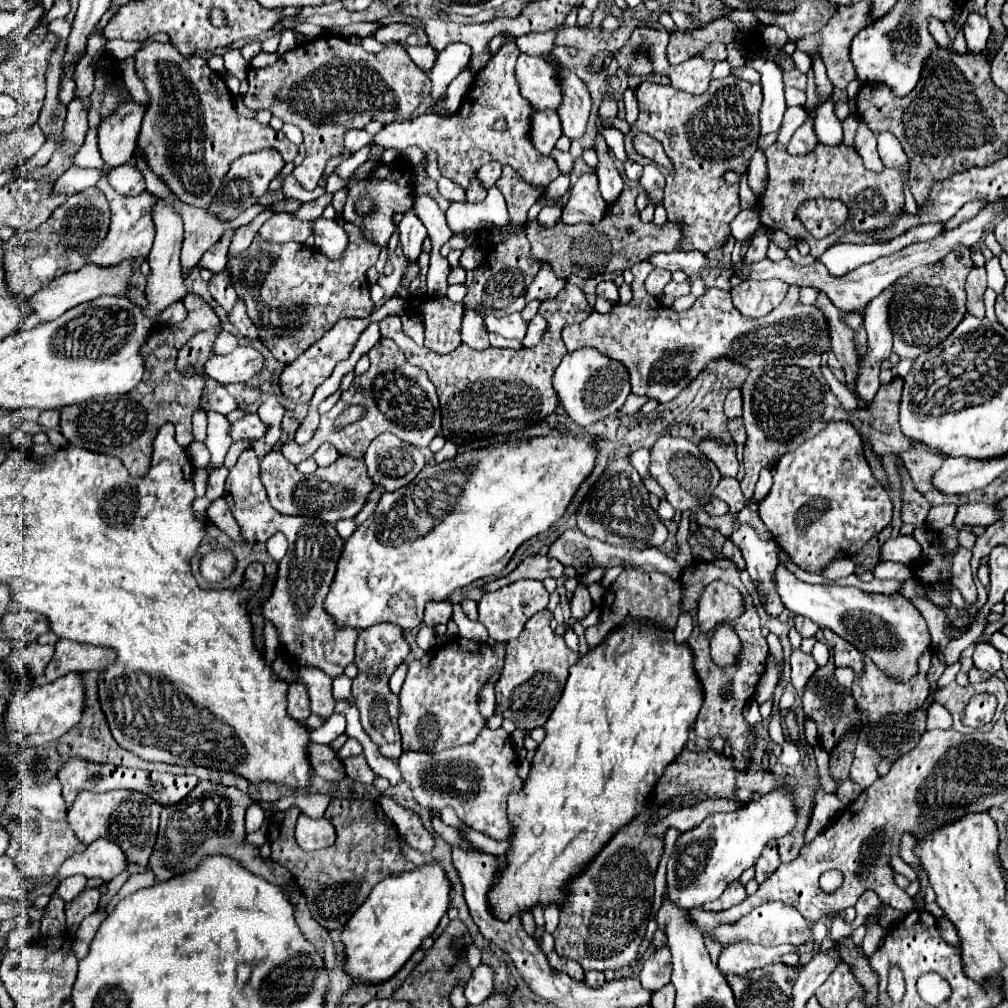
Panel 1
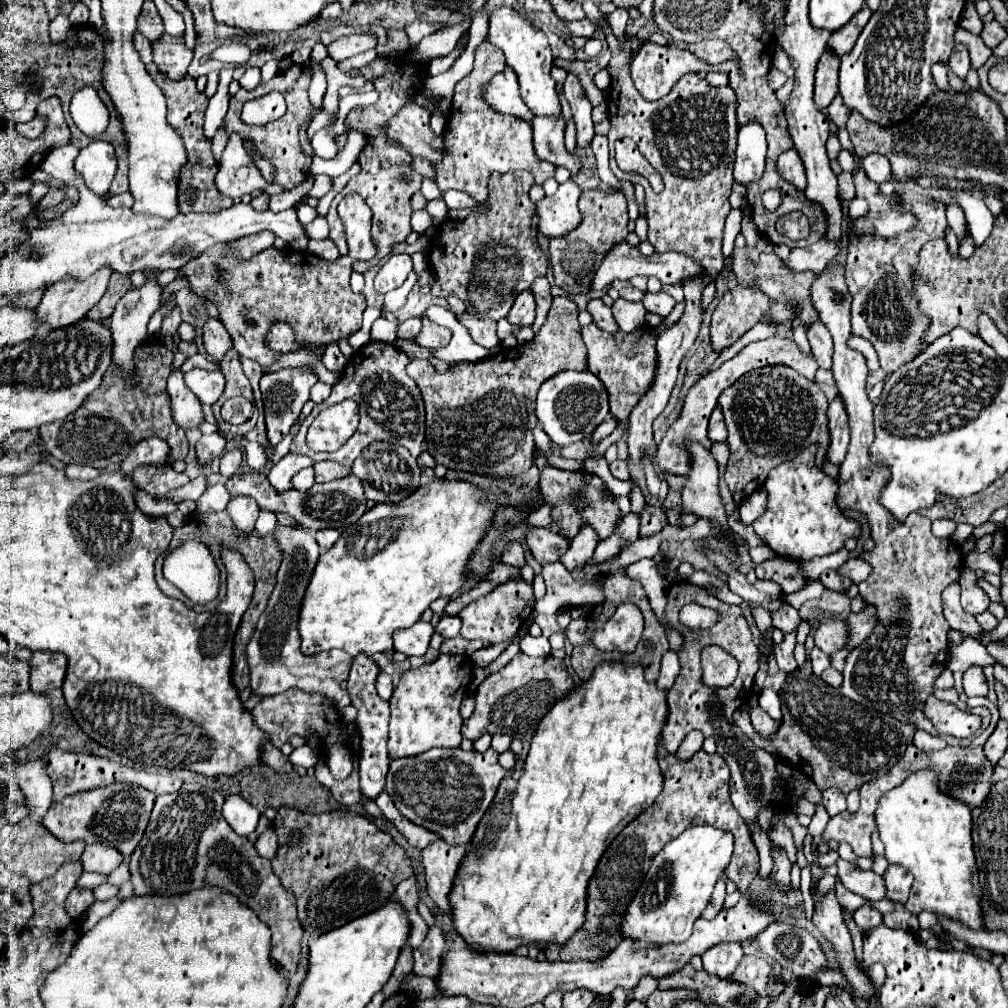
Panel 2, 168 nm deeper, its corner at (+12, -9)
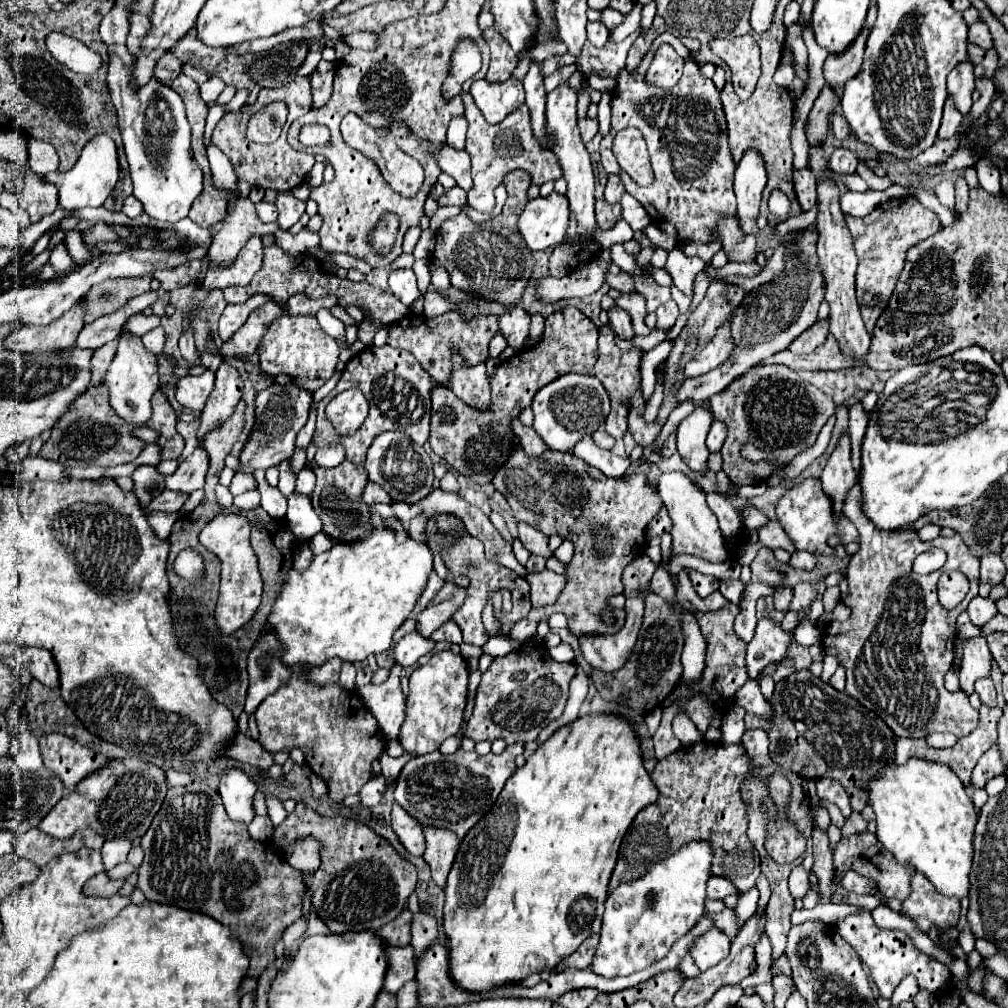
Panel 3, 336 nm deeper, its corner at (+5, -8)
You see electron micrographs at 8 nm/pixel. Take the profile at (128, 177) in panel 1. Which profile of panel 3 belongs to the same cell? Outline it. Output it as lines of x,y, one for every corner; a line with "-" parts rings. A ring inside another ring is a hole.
129,196
129,198
125,198
125,202
123,202
123,212
125,212
129,218
135,218
135,216
143,214
143,206
139,204
139,200
135,200
135,196

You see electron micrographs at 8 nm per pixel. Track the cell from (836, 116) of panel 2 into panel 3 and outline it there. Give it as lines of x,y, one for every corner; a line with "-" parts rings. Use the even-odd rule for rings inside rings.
833,114
831,126
833,126
833,134
835,134
839,140
845,140
845,138
849,136
849,124
847,124
847,120
845,120
841,114

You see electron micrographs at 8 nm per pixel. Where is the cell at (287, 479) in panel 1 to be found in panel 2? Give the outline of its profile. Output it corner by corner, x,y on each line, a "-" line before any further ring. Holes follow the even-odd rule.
240,473
240,475
232,475
226,483
228,491
232,495
250,495
258,501
258,505
264,511
274,511
274,513
288,513
288,517
292,517
298,525
310,529
310,531
320,531
326,527
332,529
340,529
344,531
346,527
354,525
366,511
366,497
362,491
362,483
358,477
348,475
340,481
328,481
328,483
314,483
310,491
296,491
296,489
288,489
284,493
276,493
276,489
272,489
272,483
268,481
268,477
264,473

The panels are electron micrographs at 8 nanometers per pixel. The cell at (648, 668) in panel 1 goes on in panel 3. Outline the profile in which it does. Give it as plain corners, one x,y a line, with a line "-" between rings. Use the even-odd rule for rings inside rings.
591,714
587,718
579,718
563,728
559,728
547,742
543,742
535,754
525,762
523,768
519,768
505,784
503,792
499,794
497,802
489,810
489,814
479,820
467,836
461,840
459,852
455,856
455,864
449,872
447,884
445,884
445,908
443,908
443,930
447,936
447,948
449,948
449,972
455,980
457,988
463,988
467,992
485,992
499,988
503,984
517,984
523,982
529,974
539,974
543,970
553,970
555,964
559,964
563,958
573,954
583,940
587,940
593,934
599,934
601,930
601,918
603,918
603,904
607,898
607,886
611,872
615,868
621,840
637,816
639,810
655,802
659,796
651,776
643,768
643,758
639,750
639,740
633,732
633,726
615,714

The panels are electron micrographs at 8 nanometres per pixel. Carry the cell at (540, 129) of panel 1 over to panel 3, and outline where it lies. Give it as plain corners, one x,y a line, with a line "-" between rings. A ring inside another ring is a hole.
567,82
559,84
553,92
547,94
547,130
555,138
553,140
553,148
555,148
553,154
559,158
559,164
563,168
563,178
567,180
567,186
569,186
567,198
569,198
569,208
571,208
571,224
567,226
567,236
565,236
563,242
571,244
571,240
583,240
583,236
595,236
595,240
599,240
599,244
604,249
609,249
611,244
617,244
617,242
623,244
623,242
631,240
633,238
633,230
623,219
607,231
595,228
595,214
593,214
595,176
593,176
593,170
591,170
589,152
585,150
585,146
581,142
581,136
579,136
575,104
577,104
577,92

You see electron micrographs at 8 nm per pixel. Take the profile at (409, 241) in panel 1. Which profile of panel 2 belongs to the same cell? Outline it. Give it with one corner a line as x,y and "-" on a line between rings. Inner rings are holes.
400,253
400,255
390,257
384,263
384,267
378,271
376,279
374,279
376,291
378,293
388,293
392,289
398,289
406,281
410,271
412,271
412,259
410,259
410,255

